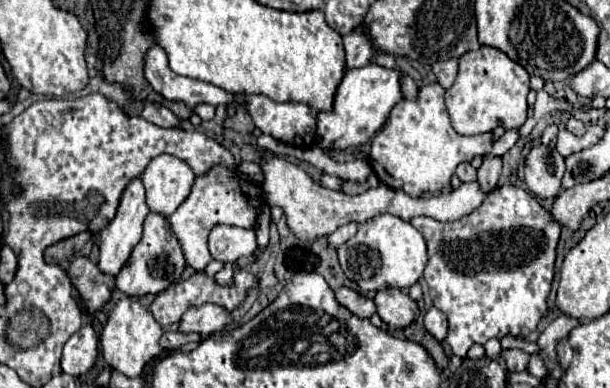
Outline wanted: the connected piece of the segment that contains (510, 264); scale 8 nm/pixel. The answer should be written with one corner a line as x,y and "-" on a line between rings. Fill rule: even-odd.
502,185
494,189
484,203
452,223
440,223
432,217
414,217
414,227
424,235
428,243
428,265
424,279
430,287
434,307
448,317
448,345
458,357
466,357
474,343
484,345
488,339
502,339
506,335
528,335
536,331
542,315
546,313
546,297
554,279
556,245
560,237
560,225
552,221
550,213
542,209
536,197
520,187

